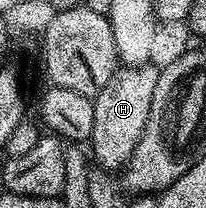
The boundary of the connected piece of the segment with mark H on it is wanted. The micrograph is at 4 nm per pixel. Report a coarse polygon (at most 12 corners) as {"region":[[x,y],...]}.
{"region":[[124,67],[94,98],[90,157],[123,170],[160,69]]}

